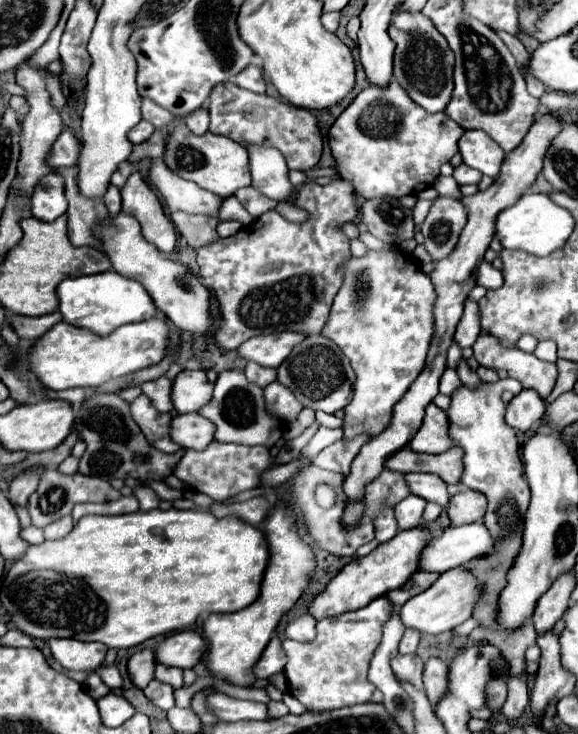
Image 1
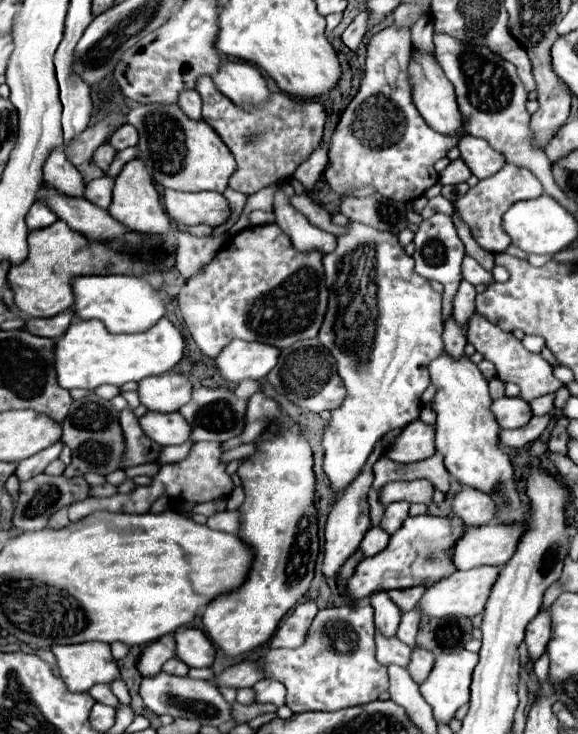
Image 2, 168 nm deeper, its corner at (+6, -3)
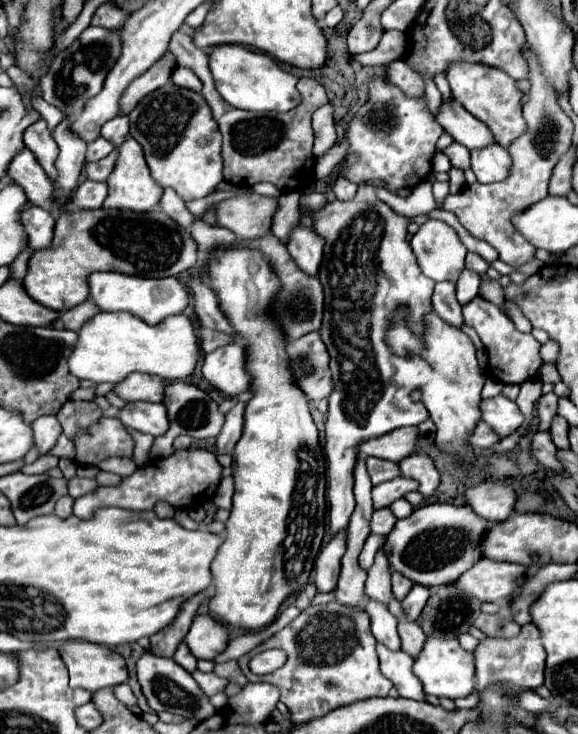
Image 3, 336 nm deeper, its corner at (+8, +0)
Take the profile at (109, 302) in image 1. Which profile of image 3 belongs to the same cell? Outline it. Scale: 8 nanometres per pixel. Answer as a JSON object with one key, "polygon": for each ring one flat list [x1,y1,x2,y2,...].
{"polygon":[[92,273,88,277,90,297,102,311,130,311,148,325,158,325,170,315,178,315,188,307,188,287,178,277,164,277,164,279,146,279,146,277,132,277,124,273]]}

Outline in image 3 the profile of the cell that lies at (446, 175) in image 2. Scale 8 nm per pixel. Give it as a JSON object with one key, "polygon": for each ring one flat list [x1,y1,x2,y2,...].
{"polygon":[[454,141,452,145,448,145,444,149,444,153,448,155,448,159,452,161,454,167,460,167,460,169,468,169,470,167,470,151,464,145]]}

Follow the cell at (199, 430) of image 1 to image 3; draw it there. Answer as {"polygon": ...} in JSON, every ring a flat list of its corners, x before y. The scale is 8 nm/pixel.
{"polygon":[[148,401,126,403,120,409,118,419,124,425,134,427,140,433,150,433,154,437,162,435,168,427,168,415,166,415,162,403,148,403]]}

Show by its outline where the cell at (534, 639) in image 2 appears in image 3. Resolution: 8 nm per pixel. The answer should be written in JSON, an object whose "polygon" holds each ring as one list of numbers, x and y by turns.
{"polygon":[[534,623,522,625,522,631,516,637,484,637,474,649,476,657,476,691,484,691,488,685,504,683,522,689,536,689,544,683,544,663,546,651,540,643,540,631]]}

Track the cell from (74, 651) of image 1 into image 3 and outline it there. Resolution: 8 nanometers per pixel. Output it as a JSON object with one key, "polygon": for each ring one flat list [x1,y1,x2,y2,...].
{"polygon":[[68,641,60,647,62,661,70,671,70,685,98,691,116,687,128,679,124,657,112,649,88,641]]}

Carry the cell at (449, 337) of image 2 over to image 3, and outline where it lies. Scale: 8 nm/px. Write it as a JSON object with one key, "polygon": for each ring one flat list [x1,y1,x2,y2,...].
{"polygon":[[452,281,436,283,432,295,432,309,444,319,450,321,454,327,462,327,462,305,456,299,456,287]]}

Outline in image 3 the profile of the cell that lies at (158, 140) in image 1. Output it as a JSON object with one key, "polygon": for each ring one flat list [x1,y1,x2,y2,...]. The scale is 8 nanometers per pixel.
{"polygon":[[112,151,112,155,108,155,106,159,86,163,86,179,90,179,90,181,106,181,108,175,112,173,112,169,114,169,114,159,116,159,116,151]]}

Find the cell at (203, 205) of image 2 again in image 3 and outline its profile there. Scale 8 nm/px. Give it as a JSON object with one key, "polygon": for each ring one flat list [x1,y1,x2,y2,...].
{"polygon":[[248,193,224,199,214,207,218,223,234,231,238,239,258,239,270,233,272,217,278,211,278,197]]}

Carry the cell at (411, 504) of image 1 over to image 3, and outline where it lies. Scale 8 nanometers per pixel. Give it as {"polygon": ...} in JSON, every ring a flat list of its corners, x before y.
{"polygon":[[384,507,384,509,378,509,378,511,372,513,370,531,372,531,374,535,384,535,384,537,386,537,386,535,392,531,394,523,396,523,396,517,392,515,392,511,390,511,388,507]]}

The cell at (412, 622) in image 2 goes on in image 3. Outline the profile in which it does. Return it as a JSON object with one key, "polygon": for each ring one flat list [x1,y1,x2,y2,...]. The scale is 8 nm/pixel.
{"polygon":[[418,583,412,587,412,591,410,591,410,593,404,597,404,601,402,601,402,607,404,607,408,619,418,619,418,615,420,615,420,611,424,609,428,597,430,597,428,587,418,585]]}

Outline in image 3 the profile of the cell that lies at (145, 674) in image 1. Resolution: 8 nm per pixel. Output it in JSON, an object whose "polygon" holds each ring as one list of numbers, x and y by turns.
{"polygon":[[198,593,198,595,194,595,194,597,190,597,190,599,186,599,182,603,176,619,170,625,166,625,164,629,160,629,156,635,150,637,152,653,164,655,164,657,172,657,174,655,178,643,184,641,186,633,190,631,192,621,194,621,196,611,202,605,202,601,204,601,204,593]]}

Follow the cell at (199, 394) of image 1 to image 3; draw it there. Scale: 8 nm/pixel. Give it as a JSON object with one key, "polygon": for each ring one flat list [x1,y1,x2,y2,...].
{"polygon":[[132,373,114,385,114,393,120,395,124,401,160,403,164,397,162,391,164,391,162,379,156,379,154,375,140,375,140,373]]}

